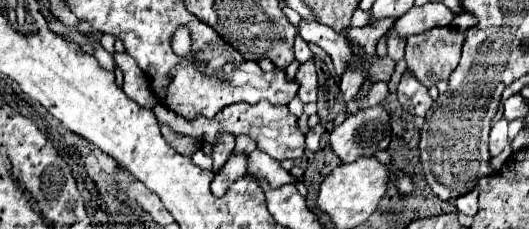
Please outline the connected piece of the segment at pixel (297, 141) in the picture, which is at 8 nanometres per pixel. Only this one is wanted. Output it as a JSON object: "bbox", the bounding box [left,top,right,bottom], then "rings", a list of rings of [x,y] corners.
{"bbox":[154,102,304,160],"rings":[[[238,102],[238,104],[230,104],[228,108],[224,108],[222,112],[218,112],[214,118],[204,118],[204,116],[196,116],[192,120],[186,120],[178,114],[174,114],[172,110],[164,108],[162,104],[154,106],[154,114],[156,120],[160,124],[170,126],[174,132],[192,136],[200,142],[216,142],[216,136],[220,136],[222,130],[232,132],[234,136],[238,134],[248,134],[252,140],[258,142],[258,148],[264,150],[266,154],[270,154],[274,160],[296,160],[304,154],[304,134],[300,132],[298,124],[296,124],[296,116],[290,114],[290,110],[286,106],[274,106],[268,102],[260,102],[260,104],[246,104],[246,102]]]}

